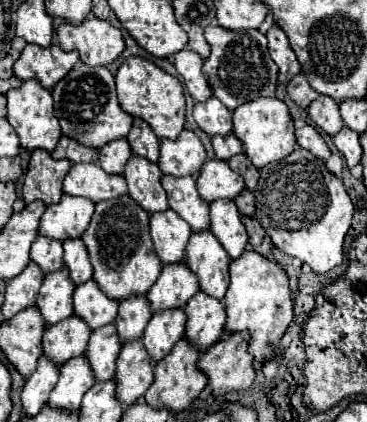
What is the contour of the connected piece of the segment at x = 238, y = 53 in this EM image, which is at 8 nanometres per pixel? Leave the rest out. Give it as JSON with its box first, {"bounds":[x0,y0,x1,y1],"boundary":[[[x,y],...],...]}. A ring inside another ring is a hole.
{"bounds":[203,25,277,111],"boundary":[[[219,25],[205,29],[205,39],[211,45],[211,55],[203,63],[203,73],[217,97],[227,109],[235,111],[239,105],[257,97],[275,97],[277,65],[269,59],[267,37],[257,29],[225,31]]]}

